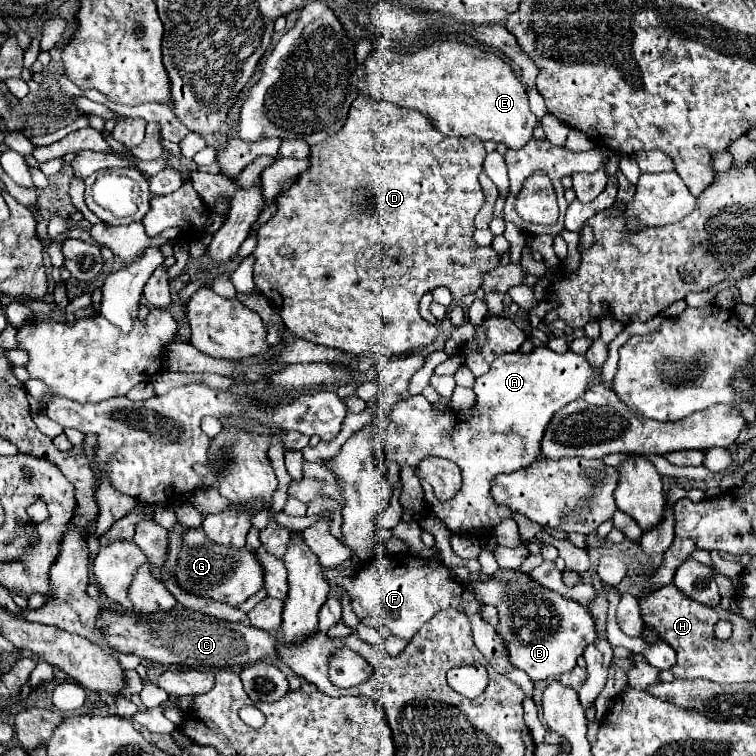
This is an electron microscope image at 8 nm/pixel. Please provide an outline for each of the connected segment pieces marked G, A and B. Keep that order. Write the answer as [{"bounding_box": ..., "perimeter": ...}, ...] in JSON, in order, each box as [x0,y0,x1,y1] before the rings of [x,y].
[{"bounding_box":[176,528,264,606],"perimeter":[[[186,528],[182,534],[182,548],[178,556],[176,566],[176,578],[182,588],[186,588],[190,594],[214,598],[220,602],[226,602],[230,606],[238,606],[250,596],[254,596],[258,590],[264,588],[264,570],[252,550],[244,548],[232,548],[212,542],[204,530]]]},{"bounding_box":[378,346,600,534],"perimeter":[[[536,346],[532,352],[510,352],[500,354],[492,364],[490,370],[476,378],[474,392],[476,392],[476,406],[470,410],[446,410],[438,412],[432,408],[432,404],[424,396],[412,396],[408,400],[398,402],[394,410],[390,412],[390,426],[382,430],[378,436],[378,444],[382,446],[386,460],[396,460],[398,464],[410,464],[416,468],[418,462],[426,456],[440,456],[456,462],[462,470],[462,488],[456,492],[454,498],[440,502],[434,496],[433,489],[426,481],[421,480],[426,504],[430,504],[430,510],[446,524],[446,528],[452,534],[470,534],[470,532],[486,532],[494,530],[504,518],[512,518],[514,514],[506,510],[504,506],[498,506],[490,496],[490,482],[496,474],[502,472],[516,472],[520,468],[530,466],[540,456],[540,442],[542,434],[554,416],[556,410],[564,408],[568,402],[574,402],[580,398],[590,382],[598,382],[600,372],[594,372],[588,360],[582,354],[574,354],[568,350],[566,354],[556,354],[548,346]]]},{"bounding_box":[470,568,596,682],"perimeter":[[[498,568],[488,580],[470,582],[470,590],[480,604],[492,604],[498,610],[496,634],[508,650],[510,664],[524,670],[532,682],[570,672],[582,650],[596,638],[594,620],[588,610],[540,586],[530,578],[530,572]]]}]

